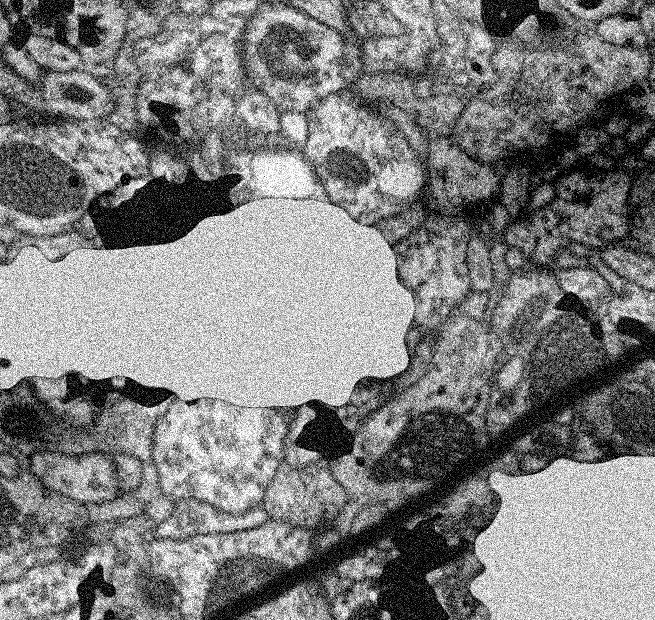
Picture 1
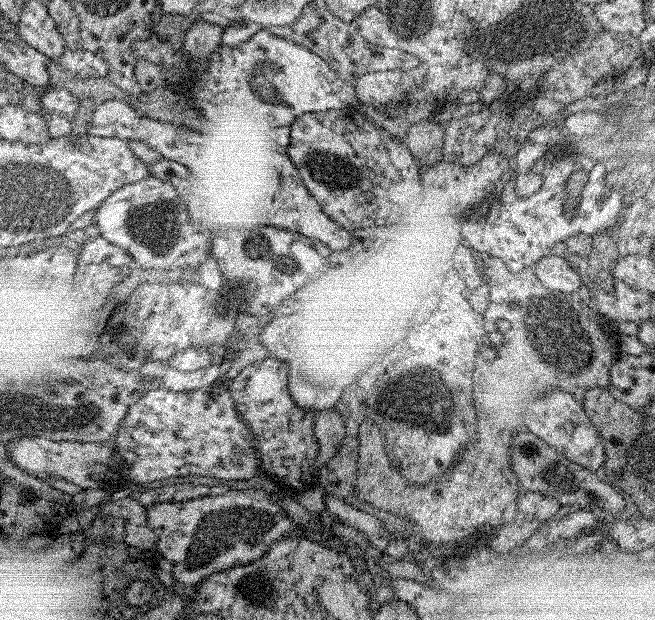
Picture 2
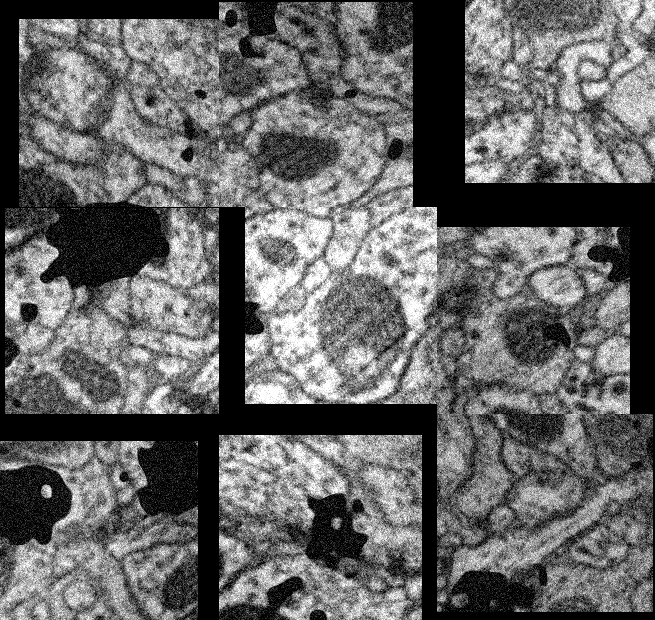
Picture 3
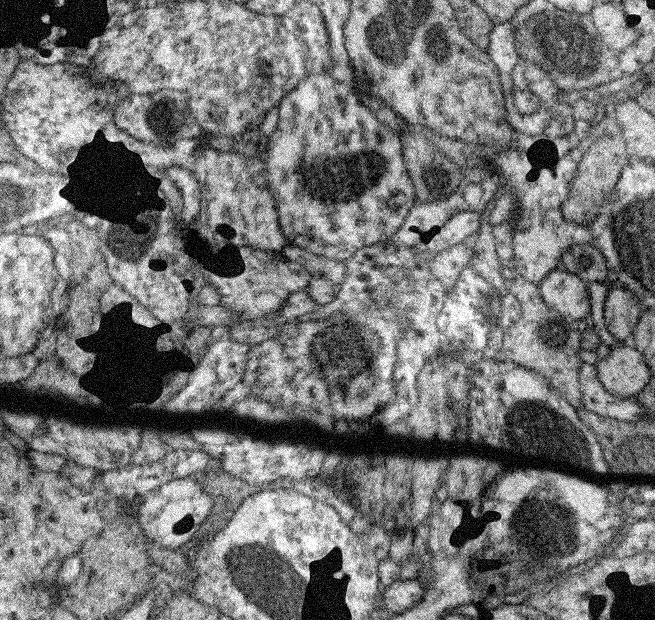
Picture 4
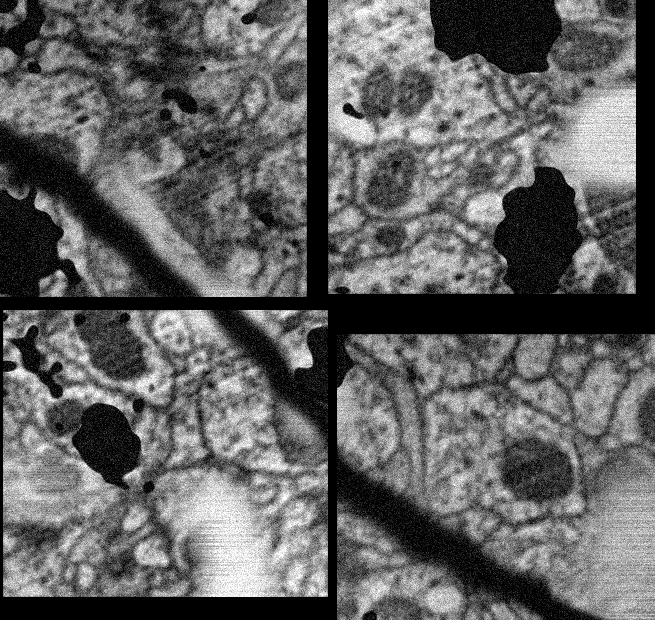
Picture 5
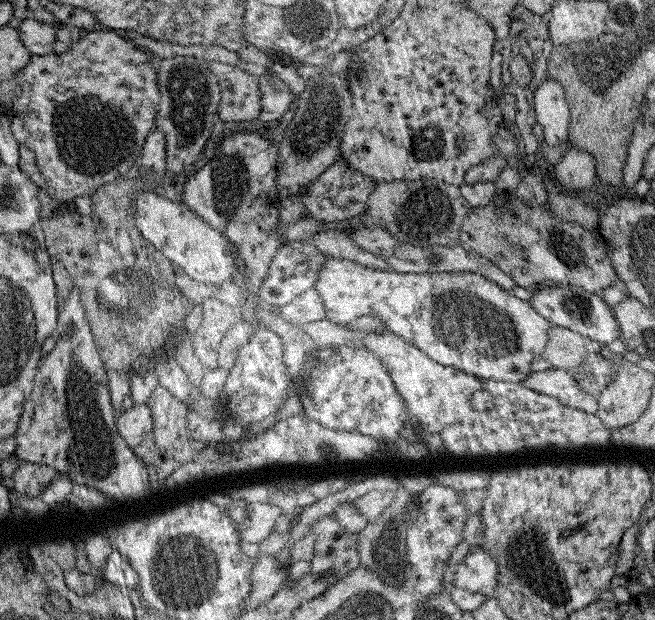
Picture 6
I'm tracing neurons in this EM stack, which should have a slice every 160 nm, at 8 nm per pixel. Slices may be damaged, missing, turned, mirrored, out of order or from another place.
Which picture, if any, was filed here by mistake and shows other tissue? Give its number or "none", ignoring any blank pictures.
none

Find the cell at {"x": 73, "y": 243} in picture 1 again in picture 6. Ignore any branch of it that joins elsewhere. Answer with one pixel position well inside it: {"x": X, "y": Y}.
{"x": 1, "y": 304}

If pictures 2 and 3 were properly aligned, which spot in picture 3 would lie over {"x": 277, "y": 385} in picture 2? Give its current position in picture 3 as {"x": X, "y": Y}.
{"x": 291, "y": 387}

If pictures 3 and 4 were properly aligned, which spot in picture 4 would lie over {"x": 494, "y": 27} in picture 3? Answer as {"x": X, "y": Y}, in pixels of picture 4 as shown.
{"x": 460, "y": 52}

